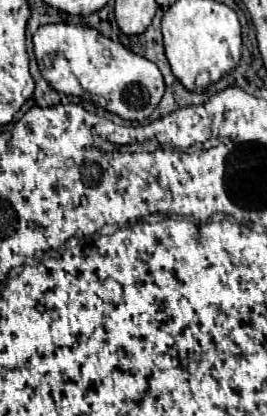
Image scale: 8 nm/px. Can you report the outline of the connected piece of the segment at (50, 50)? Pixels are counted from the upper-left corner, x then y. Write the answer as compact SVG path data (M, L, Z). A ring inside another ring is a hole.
M67 23L41 25L33 33L33 51L41 75L51 89L91 101L127 121L145 121L165 93L163 75L155 63L131 53L121 43L105 39L89 27Z

